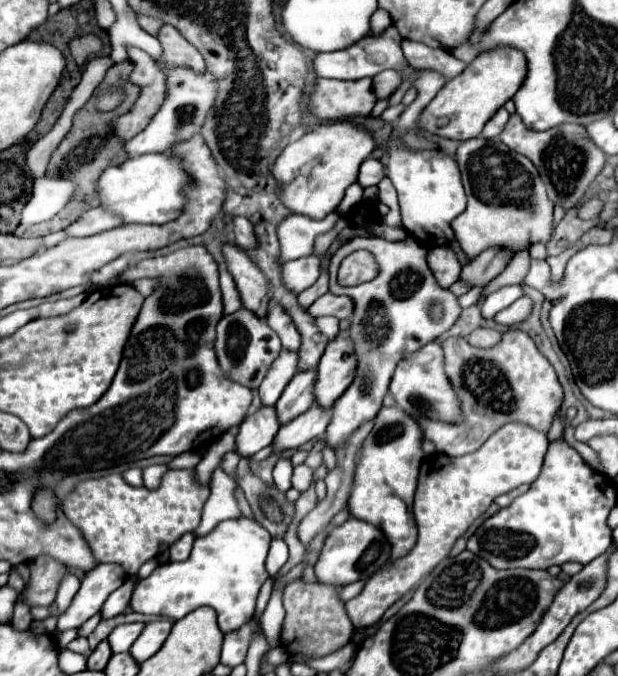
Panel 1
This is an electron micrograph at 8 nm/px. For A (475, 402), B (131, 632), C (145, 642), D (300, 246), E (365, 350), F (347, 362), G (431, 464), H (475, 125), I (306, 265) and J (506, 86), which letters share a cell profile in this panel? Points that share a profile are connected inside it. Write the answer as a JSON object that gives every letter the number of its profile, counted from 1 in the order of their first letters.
{"A":1,"B":2,"C":3,"D":4,"E":5,"F":6,"G":7,"H":8,"I":9,"J":8}

